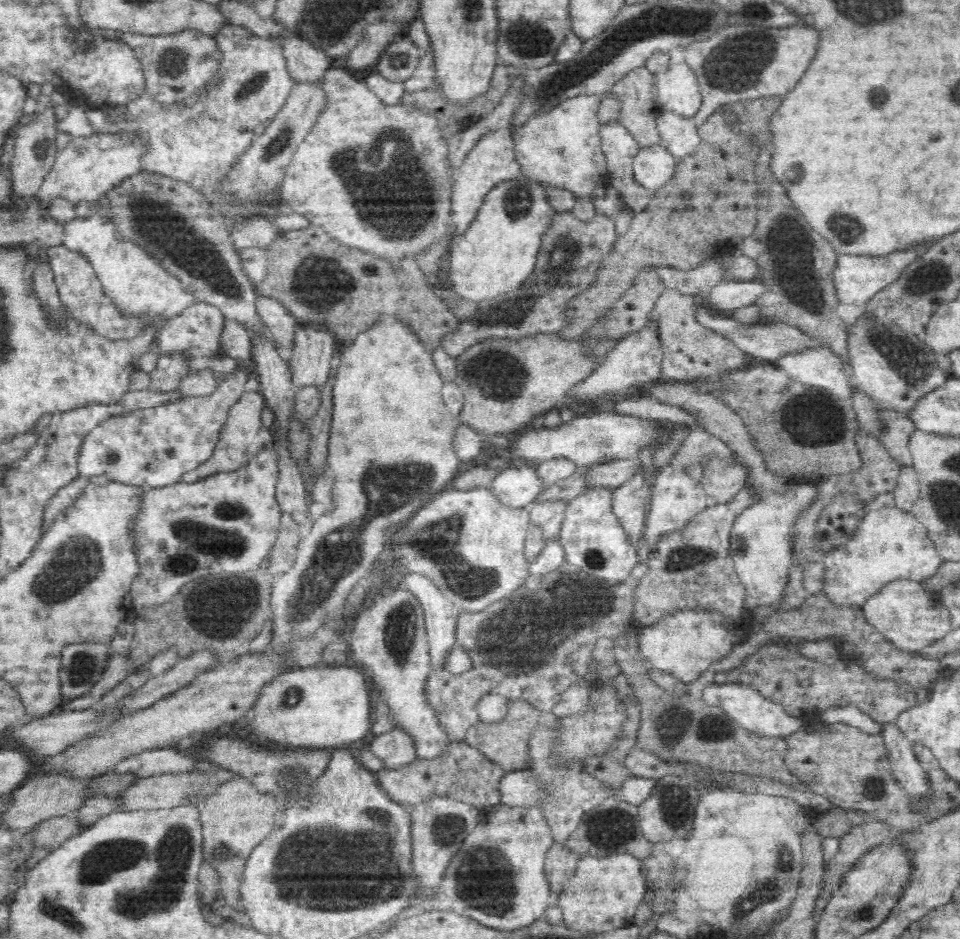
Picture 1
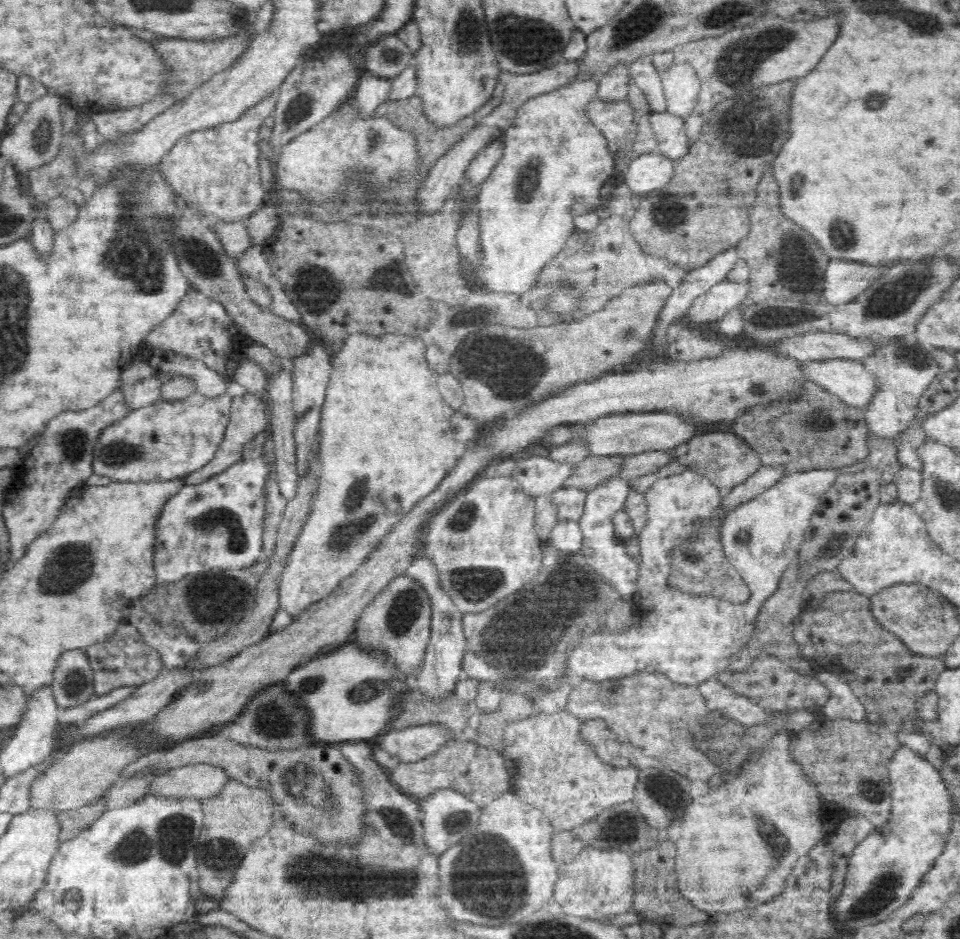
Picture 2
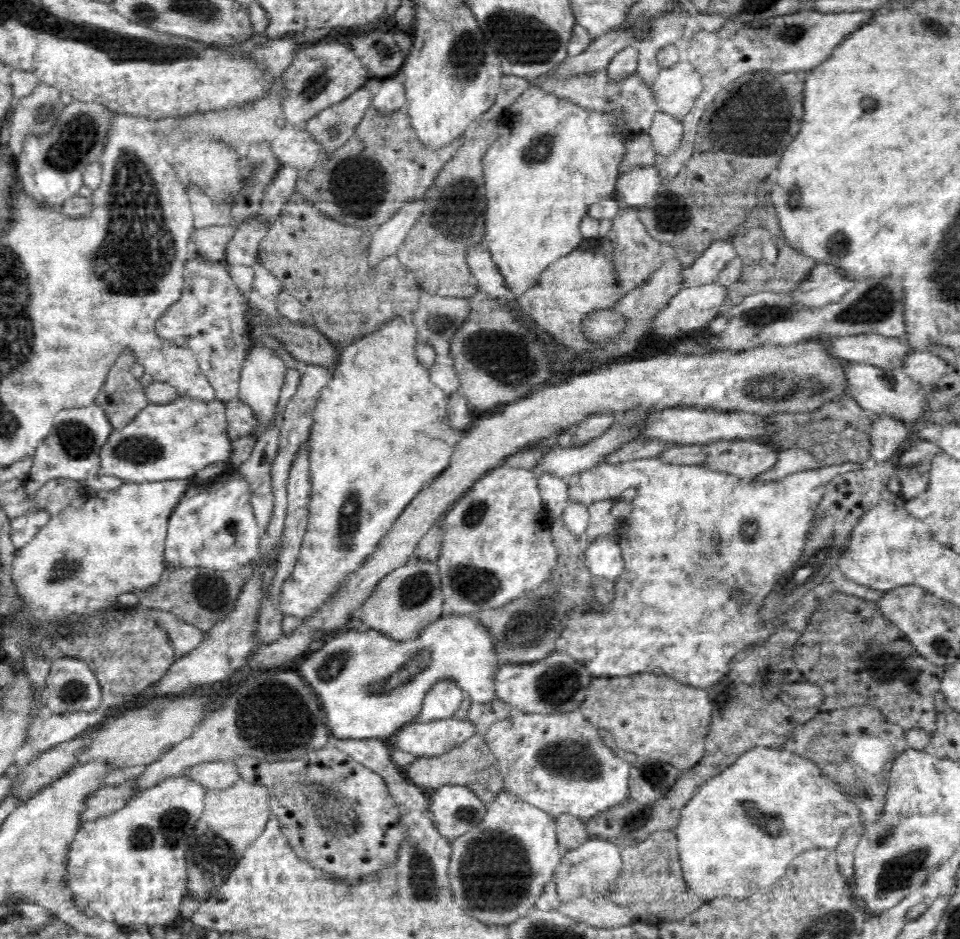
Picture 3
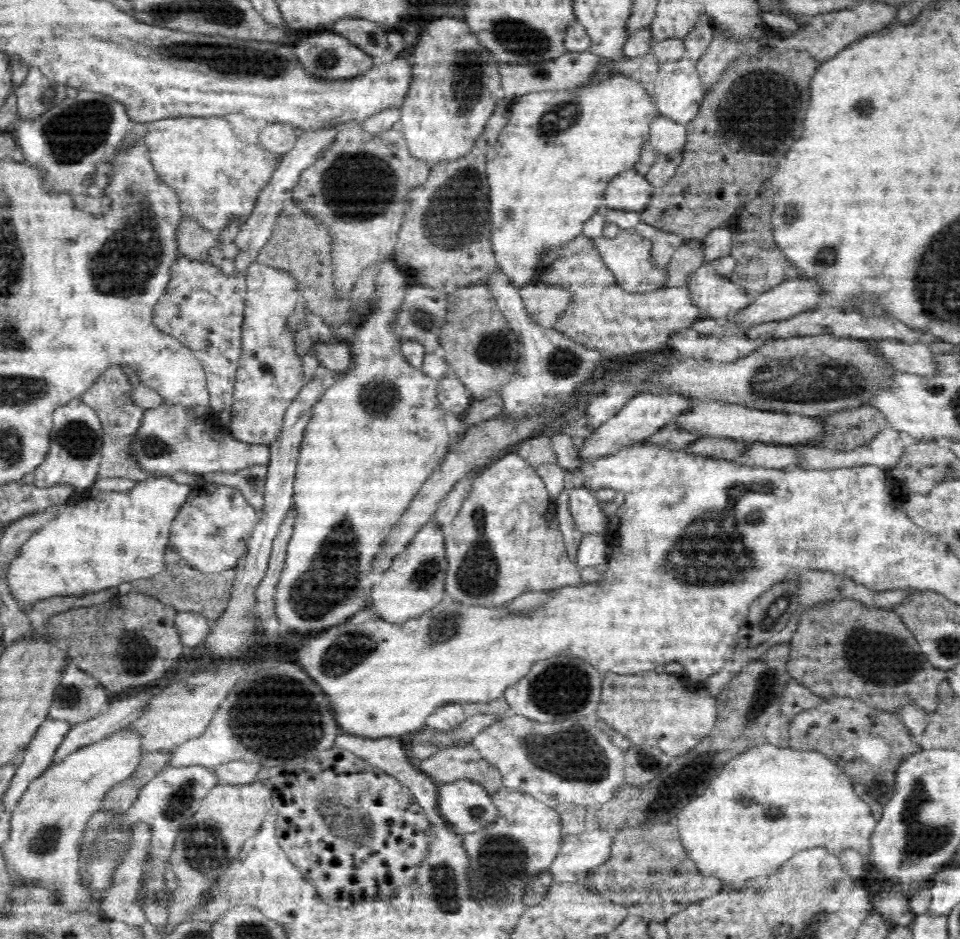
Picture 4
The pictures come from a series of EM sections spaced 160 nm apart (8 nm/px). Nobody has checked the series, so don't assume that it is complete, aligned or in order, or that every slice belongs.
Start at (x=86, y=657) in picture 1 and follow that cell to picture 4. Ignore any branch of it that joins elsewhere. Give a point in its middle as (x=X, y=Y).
(x=80, y=697)

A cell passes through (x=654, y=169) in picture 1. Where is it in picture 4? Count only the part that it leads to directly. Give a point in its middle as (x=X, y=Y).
(x=630, y=191)

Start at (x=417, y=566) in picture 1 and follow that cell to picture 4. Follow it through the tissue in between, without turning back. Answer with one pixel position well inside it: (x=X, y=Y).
(x=505, y=542)

